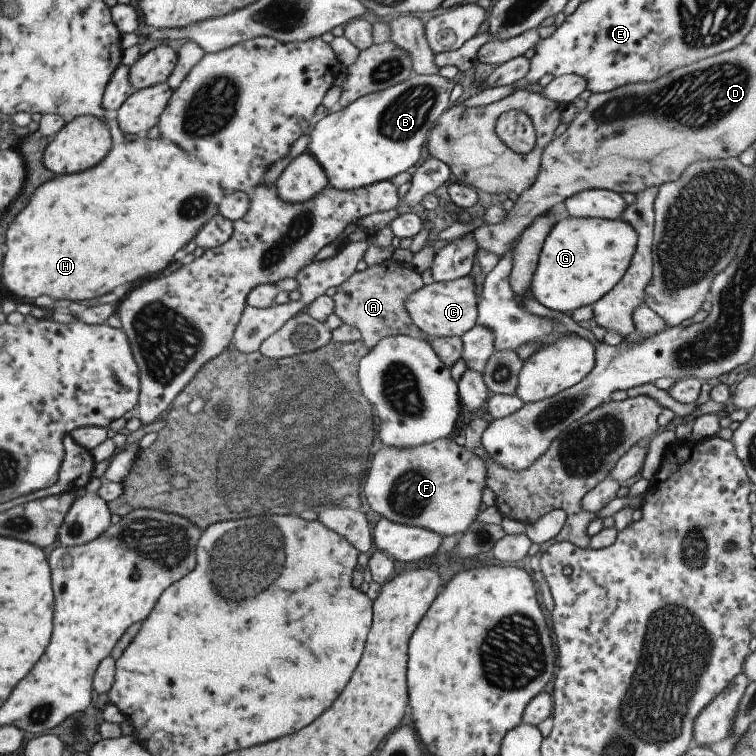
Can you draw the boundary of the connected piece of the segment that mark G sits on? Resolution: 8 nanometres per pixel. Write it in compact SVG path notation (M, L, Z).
M567 217L555 222L539 251L529 293L541 306L566 314L580 306L592 305L625 274L636 238L635 230L620 218Z

